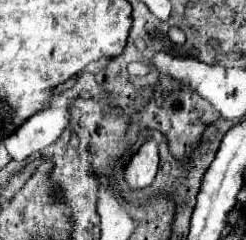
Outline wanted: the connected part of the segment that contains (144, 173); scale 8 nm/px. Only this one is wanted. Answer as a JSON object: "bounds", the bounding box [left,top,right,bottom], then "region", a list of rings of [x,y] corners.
{"bounds":[124,139,158,189],"region":[[[148,139],[138,153],[134,153],[132,161],[124,169],[124,177],[130,183],[132,189],[144,189],[148,187],[158,169],[158,147],[154,139]]]}

